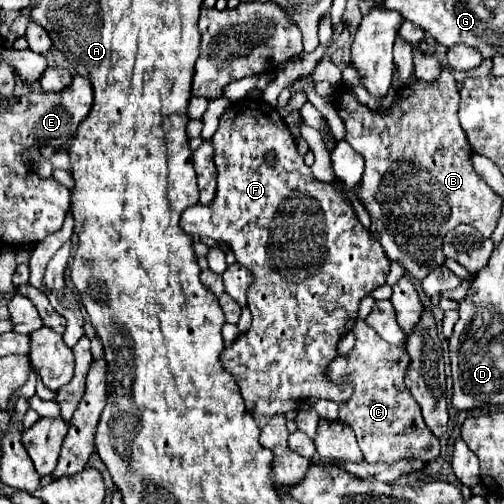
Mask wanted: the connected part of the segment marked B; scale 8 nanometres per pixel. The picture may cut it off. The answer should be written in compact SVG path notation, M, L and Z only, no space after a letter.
M441 69L435 81L421 81L413 77L399 89L393 105L387 111L373 111L361 105L347 87L335 91L335 111L345 125L345 141L365 159L365 171L357 185L357 199L371 215L371 233L381 241L387 257L399 263L407 275L425 279L435 267L443 267L443 237L461 223L471 223L481 233L493 233L503 199L475 173L471 163L471 145L467 133L457 121L459 89L449 69Z

